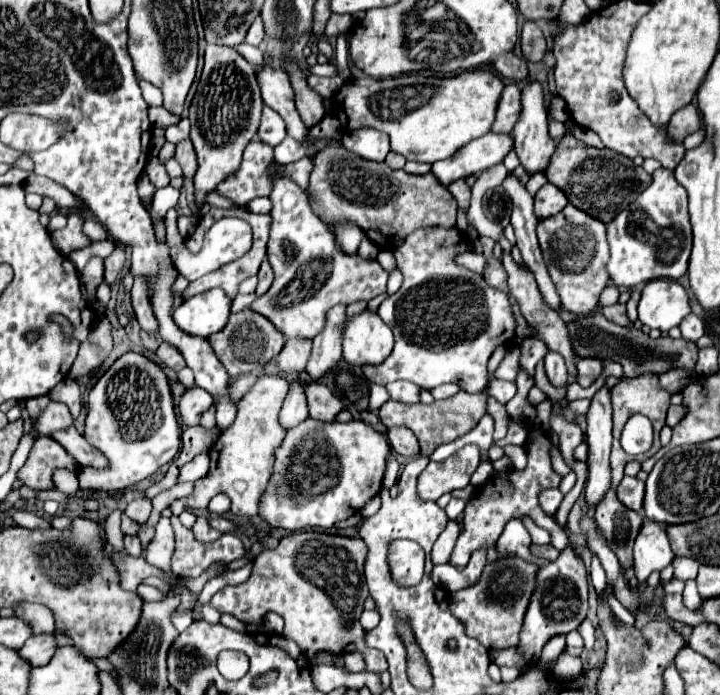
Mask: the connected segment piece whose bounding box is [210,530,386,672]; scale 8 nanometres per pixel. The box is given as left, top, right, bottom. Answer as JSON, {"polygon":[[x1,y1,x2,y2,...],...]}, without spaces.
{"polygon":[[316,530,290,534,280,540,276,550,264,550,256,556,252,576,244,586,222,588,212,596,210,606,220,614,232,614,252,626,261,625,262,616,272,610,284,618,284,636,294,640,308,658,318,650,336,654,362,650,368,670,384,672,386,662,380,660,382,654,364,646,364,628,358,622,364,610,362,604,368,598,366,578,362,574,364,556,366,546,362,546,360,538]]}

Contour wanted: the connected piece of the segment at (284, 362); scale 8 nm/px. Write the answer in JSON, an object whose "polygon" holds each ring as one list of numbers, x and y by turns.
{"polygon":[[287,340,276,360,278,368,292,376,302,374,306,368,306,362,310,358,310,348,312,348,312,340]]}

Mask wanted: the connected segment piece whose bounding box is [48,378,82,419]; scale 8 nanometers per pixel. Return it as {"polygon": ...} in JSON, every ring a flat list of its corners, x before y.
{"polygon":[[64,378,60,381,48,395,51,400,62,402,68,406,73,418,76,419,81,412,82,397,80,387,76,380]]}

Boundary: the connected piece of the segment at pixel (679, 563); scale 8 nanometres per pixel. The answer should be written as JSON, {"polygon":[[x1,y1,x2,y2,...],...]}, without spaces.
{"polygon":[[674,558,672,560,672,568,674,568,674,578,678,580,690,580,690,578,696,578,696,572,698,572,698,562,694,562,692,558]]}

